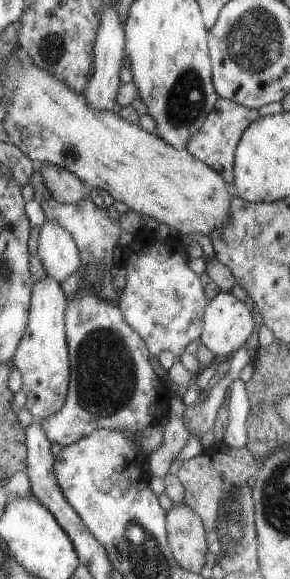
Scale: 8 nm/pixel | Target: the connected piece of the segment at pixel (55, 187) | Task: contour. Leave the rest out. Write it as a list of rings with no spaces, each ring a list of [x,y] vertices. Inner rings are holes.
[[[42,164],[41,176],[47,190],[58,202],[75,203],[86,198],[84,195],[85,182],[65,168]]]

